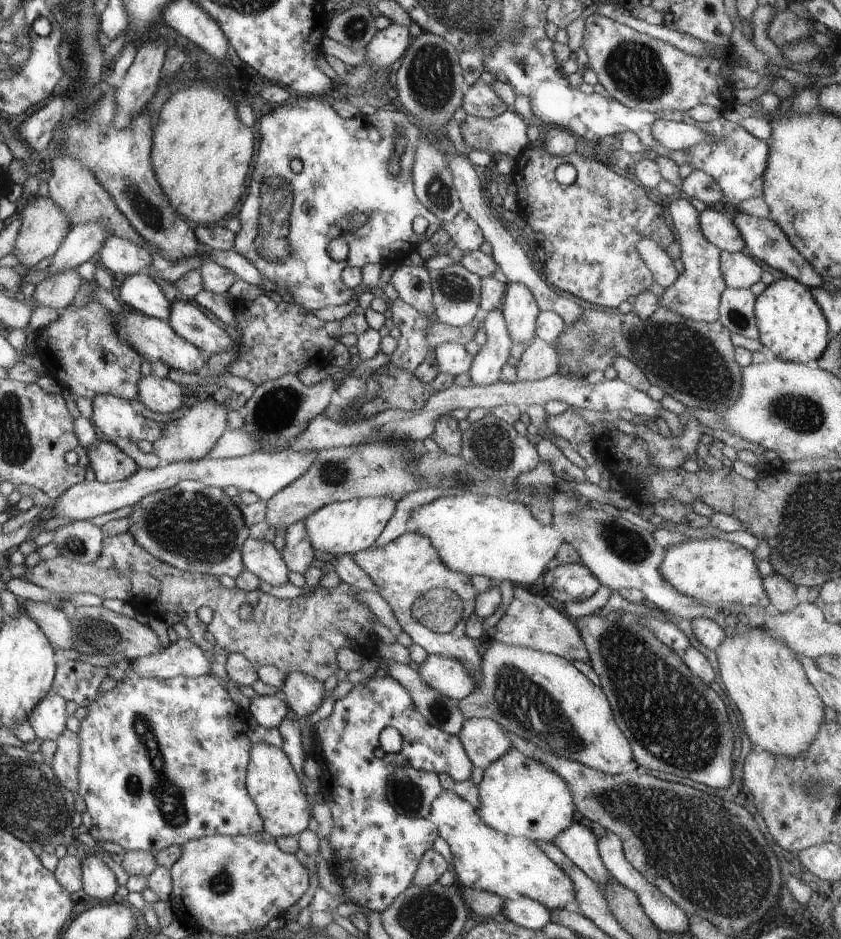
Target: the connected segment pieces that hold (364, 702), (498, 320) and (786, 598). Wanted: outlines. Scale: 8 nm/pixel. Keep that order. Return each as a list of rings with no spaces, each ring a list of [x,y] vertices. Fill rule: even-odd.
[[[385,675],[384,677],[370,677],[367,683],[354,685],[347,691],[346,696],[335,701],[332,714],[330,714],[330,716],[328,716],[326,719],[318,722],[316,726],[317,731],[314,734],[314,756],[316,756],[315,759],[323,768],[323,773],[320,775],[320,779],[318,780],[322,786],[320,797],[321,800],[326,802],[329,806],[334,819],[334,828],[331,830],[330,839],[328,840],[333,848],[333,862],[330,864],[330,866],[332,866],[332,874],[335,876],[337,883],[340,884],[344,890],[342,896],[349,896],[351,900],[349,903],[365,906],[366,908],[370,908],[376,912],[382,912],[407,886],[411,885],[412,877],[414,876],[414,872],[416,872],[418,863],[420,862],[420,857],[428,849],[432,849],[434,840],[438,838],[438,832],[428,818],[406,817],[398,814],[394,810],[394,807],[388,802],[387,796],[385,795],[385,784],[388,775],[391,775],[394,768],[404,765],[433,772],[434,774],[449,774],[455,781],[465,781],[470,778],[473,766],[479,766],[480,768],[484,769],[495,760],[498,760],[501,756],[504,756],[504,754],[506,754],[506,752],[508,752],[512,747],[511,738],[508,738],[507,732],[495,720],[484,717],[466,719],[462,730],[457,735],[451,735],[450,733],[446,733],[446,731],[437,729],[436,727],[430,725],[428,721],[424,719],[423,714],[416,709],[416,706],[414,705],[412,699],[410,699],[410,694],[406,688],[404,688],[395,678],[388,675]],[[388,726],[397,728],[403,738],[402,748],[397,753],[386,753],[380,748],[378,736],[380,736],[380,732],[382,732],[384,728],[388,728]]]
[[[501,308],[491,310],[481,324],[481,349],[469,368],[474,385],[491,385],[500,381],[500,370],[510,358],[513,345]]]
[[[773,574],[762,578],[762,585],[768,596],[768,608],[776,613],[794,610],[799,601],[796,597],[796,585],[787,578]]]

